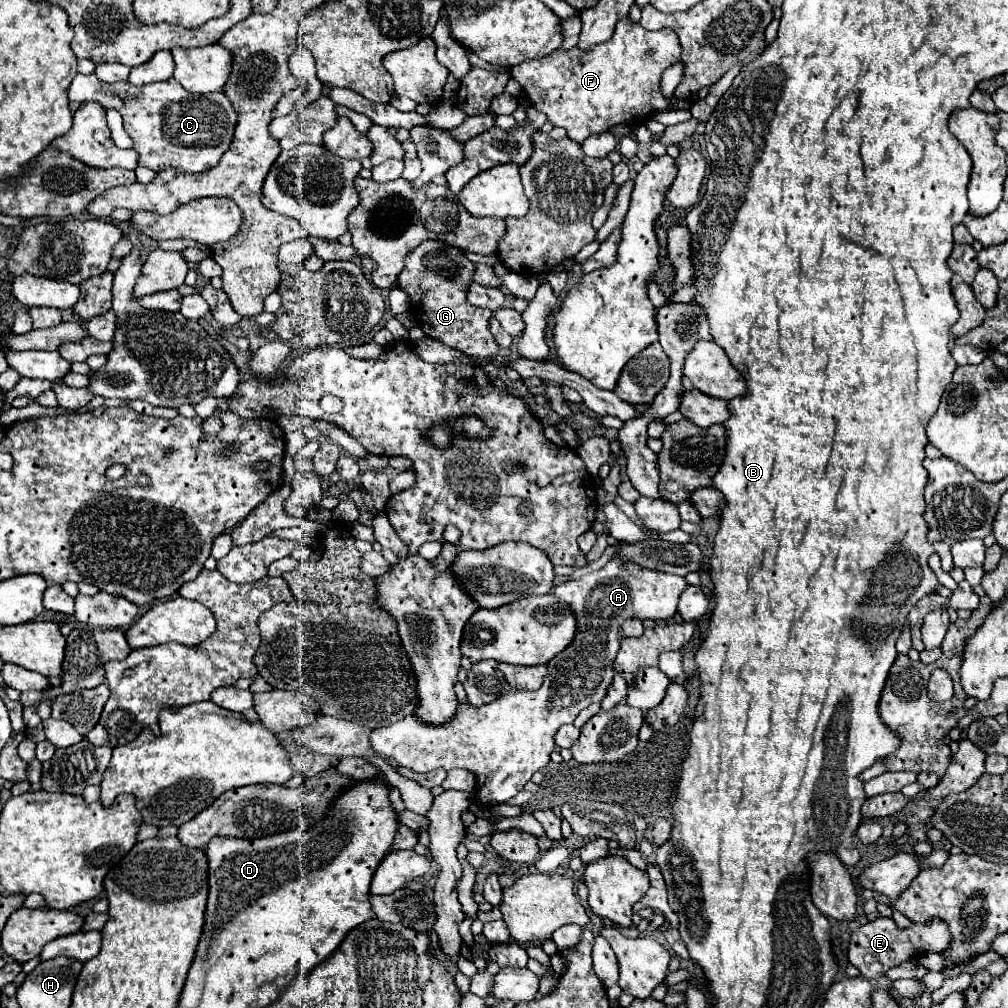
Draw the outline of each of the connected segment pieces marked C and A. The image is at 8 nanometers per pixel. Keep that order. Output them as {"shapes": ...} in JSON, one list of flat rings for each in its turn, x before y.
{"shapes":[[[78,73,68,89,68,97,70,101,96,101,102,107,118,109,124,117,124,131,140,155,138,165,152,171,176,167,188,173,200,173,214,167,228,151,238,119,224,93,192,95,176,79,136,87,130,81,104,83,96,75]],[[608,563,606,567,592,571,576,581,566,581,558,587,554,587,554,593,560,601,568,603,576,611,578,619,578,633,576,639,554,659,548,661,548,673,544,677,544,683,536,691,508,691,502,697,494,699,488,705,482,707,472,707,466,701,458,701,456,715,440,725,430,725,416,715,408,715,406,719,400,719,392,723,390,727,376,729,370,735,372,747,378,751,378,755,392,757,400,765,416,771,416,773,428,773,436,767,452,769,452,767,462,767,476,777,476,791,474,791,474,801,482,807,494,807,500,803,508,803,528,781,530,777,544,769,550,761,550,753,554,751,554,735,556,731,572,723,576,715,586,709,592,703,600,703,606,695,606,689,612,681,612,663,616,657,616,651,620,649,620,637,618,629,626,619,672,619,678,607,678,599,686,587,686,579,669,573,660,571,640,571,640,567,628,567,628,563]]]}

